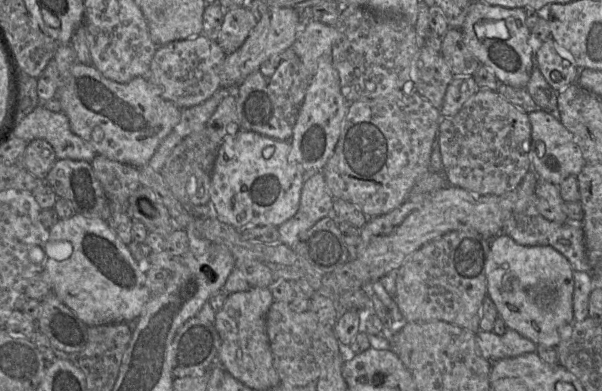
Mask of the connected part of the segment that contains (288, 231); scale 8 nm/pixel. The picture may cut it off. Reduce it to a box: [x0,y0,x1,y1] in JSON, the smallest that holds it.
[278,171,333,246]

